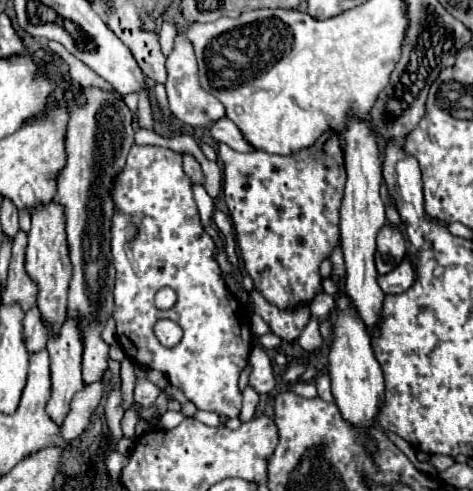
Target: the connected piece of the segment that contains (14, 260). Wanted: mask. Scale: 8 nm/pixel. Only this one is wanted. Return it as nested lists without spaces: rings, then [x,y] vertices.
[[[19,231],[13,239],[13,255],[9,261],[9,279],[7,289],[1,295],[3,303],[19,303],[25,311],[35,305],[37,299],[37,285],[25,271],[25,247],[27,247],[27,233]]]

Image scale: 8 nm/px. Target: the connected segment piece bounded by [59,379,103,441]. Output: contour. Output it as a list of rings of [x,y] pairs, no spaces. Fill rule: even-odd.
[[[103,379],[85,385],[75,393],[65,421],[59,425],[59,435],[65,441],[75,441],[89,425],[95,409],[103,399]]]

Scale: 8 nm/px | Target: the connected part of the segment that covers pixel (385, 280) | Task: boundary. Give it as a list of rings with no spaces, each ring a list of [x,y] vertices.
[[[403,259],[403,263],[397,269],[393,269],[387,275],[381,275],[377,279],[377,283],[379,283],[379,287],[383,289],[385,295],[389,295],[389,293],[405,293],[413,285],[413,281],[415,281],[415,273],[413,273],[413,267],[409,265],[407,259]]]

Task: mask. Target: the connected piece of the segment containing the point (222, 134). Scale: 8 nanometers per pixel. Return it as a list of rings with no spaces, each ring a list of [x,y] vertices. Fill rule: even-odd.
[[[227,117],[215,121],[209,131],[211,131],[211,135],[213,135],[219,143],[225,143],[225,145],[229,145],[229,147],[235,149],[235,151],[241,151],[241,153],[255,151],[253,145],[249,145],[249,141],[245,141],[245,137],[243,137],[243,133],[237,129],[237,125],[235,125],[233,121],[229,121]]]

